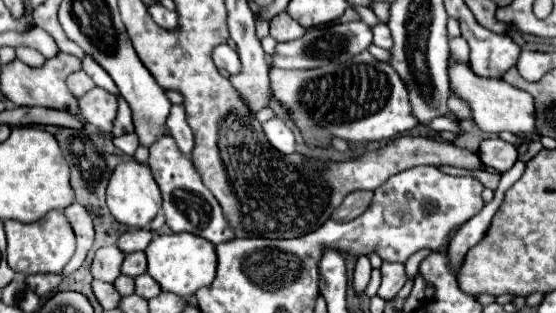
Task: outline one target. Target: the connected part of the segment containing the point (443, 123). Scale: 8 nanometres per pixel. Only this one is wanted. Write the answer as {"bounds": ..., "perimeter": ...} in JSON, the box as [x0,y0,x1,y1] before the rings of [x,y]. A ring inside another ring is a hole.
{"bounds":[428,117,462,135],"perimeter":[[[447,117],[435,118],[428,125],[428,128],[431,131],[435,131],[435,132],[450,131],[457,135],[462,132],[460,124],[458,122],[451,121]]]}

